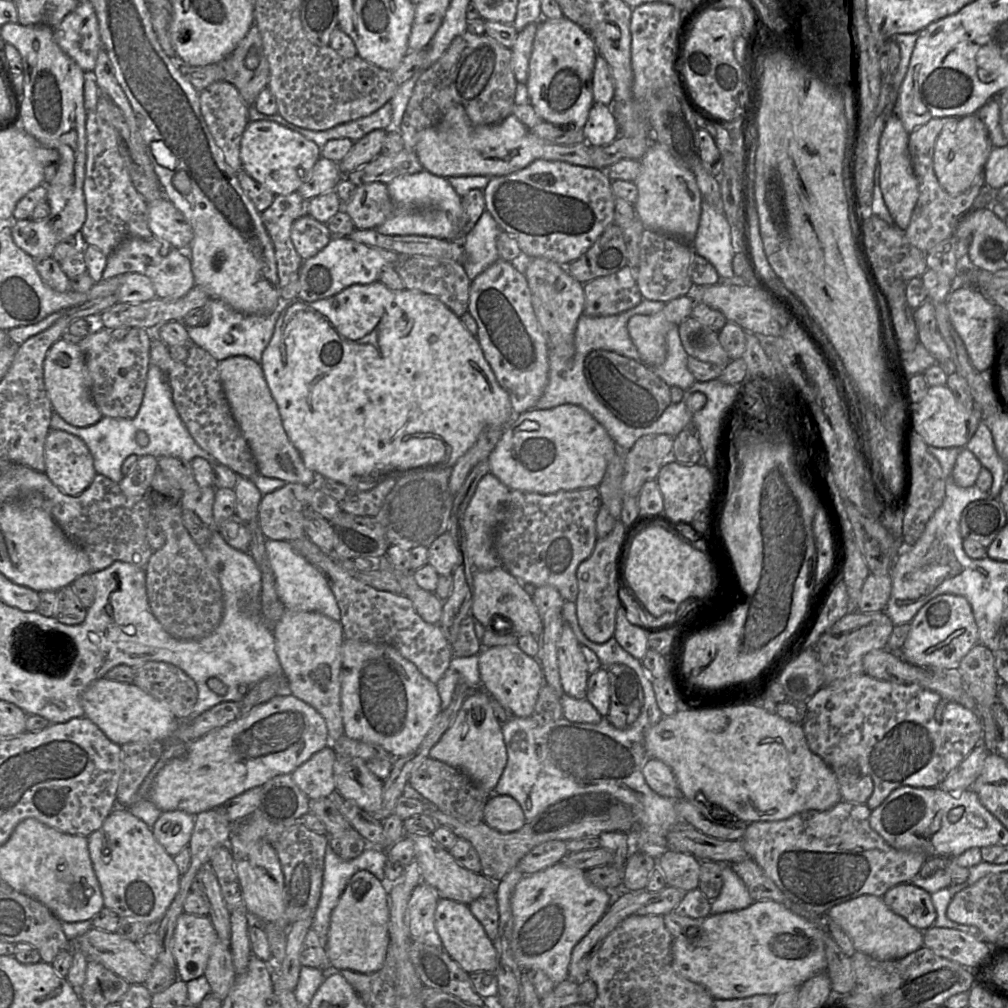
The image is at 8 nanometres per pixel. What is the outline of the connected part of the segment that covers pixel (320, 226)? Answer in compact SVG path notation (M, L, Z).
M310 215L293 223L290 236L303 261L318 254L333 238L327 224L317 221Z

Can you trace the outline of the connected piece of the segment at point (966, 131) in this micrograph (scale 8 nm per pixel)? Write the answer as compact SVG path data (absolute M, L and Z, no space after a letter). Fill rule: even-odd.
M976 114L945 124L934 147L933 167L940 186L951 196L966 191L982 172L992 150L988 131Z

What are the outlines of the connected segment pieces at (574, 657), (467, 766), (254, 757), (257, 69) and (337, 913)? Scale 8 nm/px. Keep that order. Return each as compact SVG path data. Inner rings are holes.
M563 620L557 661L563 693L575 699L586 698L589 672L581 644Z
M482 688L471 692L463 701L451 726L429 751L429 757L461 770L483 791L493 795L507 763L507 750L502 724L495 716L490 697Z
M289 692L281 693L266 703L263 703L255 708L253 708L250 712L240 717L239 719L232 721L225 726L217 728L206 735L196 739L188 744L186 752L177 758L170 760L157 774L151 789L149 791L149 800L161 811L174 811L180 810L184 811L188 814L196 816L197 814L208 811L211 809L217 809L219 806L223 805L229 799L232 799L254 787L262 786L270 779L277 775L281 774L291 774L297 767L302 765L308 759L311 758L312 755L317 753L318 751L325 748L327 745L331 743L331 740L328 735L328 729L326 726L326 722L323 716L312 706L302 701L301 699L295 697Z
M252 25L239 42L237 47L222 60L204 66L191 66L179 63L182 76L189 81L200 93L214 82L224 81L234 85L244 102L250 106L254 104L259 92L267 87L270 78L270 67L264 54L262 39L256 25Z
M366 870L356 872L349 880L330 920L326 951L337 971L352 970L374 973L383 967L389 946L390 884L380 881Z

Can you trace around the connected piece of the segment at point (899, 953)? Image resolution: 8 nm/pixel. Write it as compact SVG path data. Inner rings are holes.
M861 895L848 900L829 909L826 917L846 932L856 951L876 960L900 959L924 946L923 932L895 914L879 896Z

